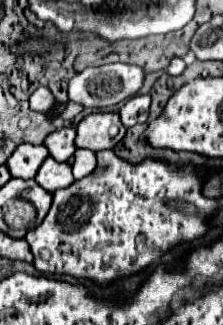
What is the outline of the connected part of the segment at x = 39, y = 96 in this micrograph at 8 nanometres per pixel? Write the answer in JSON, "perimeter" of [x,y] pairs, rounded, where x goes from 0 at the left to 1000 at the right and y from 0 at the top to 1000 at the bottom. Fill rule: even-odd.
{"perimeter":[[[175,268],[175,274],[139,292],[130,317],[139,317],[139,335],[148,335],[148,342],[211,348],[211,335],[220,335],[220,329],[238,329],[247,298],[238,298],[238,286],[229,286],[211,268]]]}

